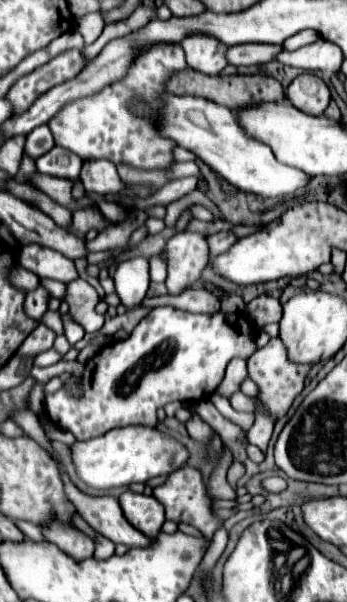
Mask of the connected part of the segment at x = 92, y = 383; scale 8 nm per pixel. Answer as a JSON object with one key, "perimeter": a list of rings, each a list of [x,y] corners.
{"perimeter":[[[158,306],[146,318],[140,320],[140,324],[132,330],[132,334],[126,340],[118,340],[96,352],[94,368],[88,366],[80,378],[80,384],[84,388],[84,396],[80,400],[70,398],[66,390],[60,388],[56,394],[46,396],[46,412],[50,422],[56,422],[60,424],[60,428],[70,430],[78,440],[102,436],[118,426],[154,426],[158,422],[158,408],[166,406],[168,402],[195,402],[211,396],[222,382],[228,362],[236,356],[248,358],[252,352],[256,352],[254,326],[252,322],[248,322],[246,314],[236,314],[234,322],[234,318],[224,312],[192,314],[186,310],[178,310],[174,306]]]}

